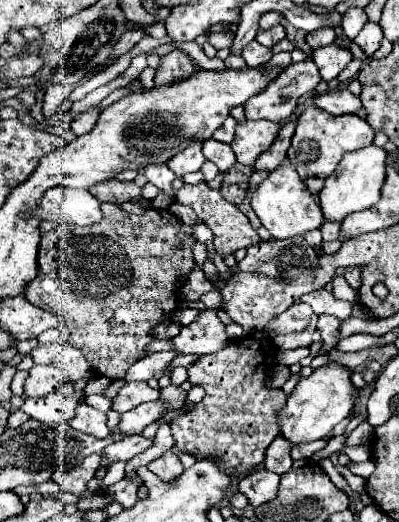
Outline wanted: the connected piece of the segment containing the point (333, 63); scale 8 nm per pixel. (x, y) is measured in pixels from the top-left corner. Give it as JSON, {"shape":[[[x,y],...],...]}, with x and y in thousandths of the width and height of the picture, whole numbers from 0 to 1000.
{"shape":[[[827,84],[827,88],[812,88],[802,96],[787,96],[782,115],[797,126],[807,153],[827,157],[867,130],[867,123],[882,115],[882,103],[862,92],[847,92],[842,84]]]}

